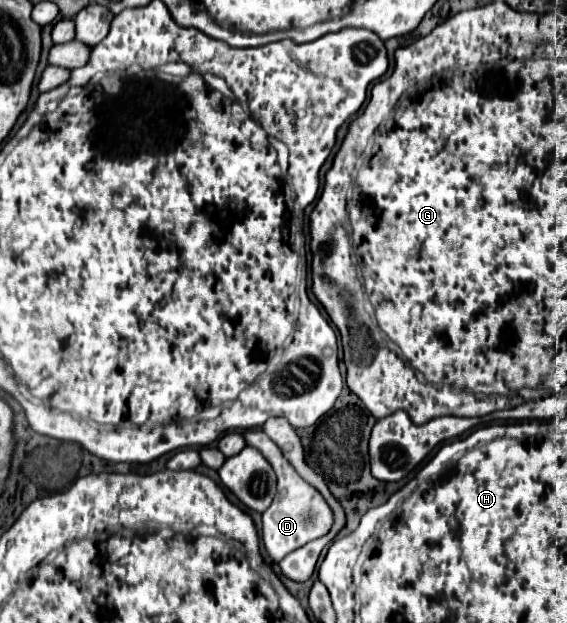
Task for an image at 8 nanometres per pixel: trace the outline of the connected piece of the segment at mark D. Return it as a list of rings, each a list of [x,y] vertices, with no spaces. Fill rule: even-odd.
[[[262,429],[246,431],[244,439],[250,447],[256,447],[270,461],[270,465],[274,467],[274,471],[278,475],[278,493],[276,493],[272,505],[262,513],[262,541],[266,545],[266,551],[270,553],[270,557],[274,561],[282,561],[294,549],[326,535],[332,529],[334,515],[332,515],[330,505],[322,499],[322,495],[294,471],[294,467],[282,455],[278,445]]]

